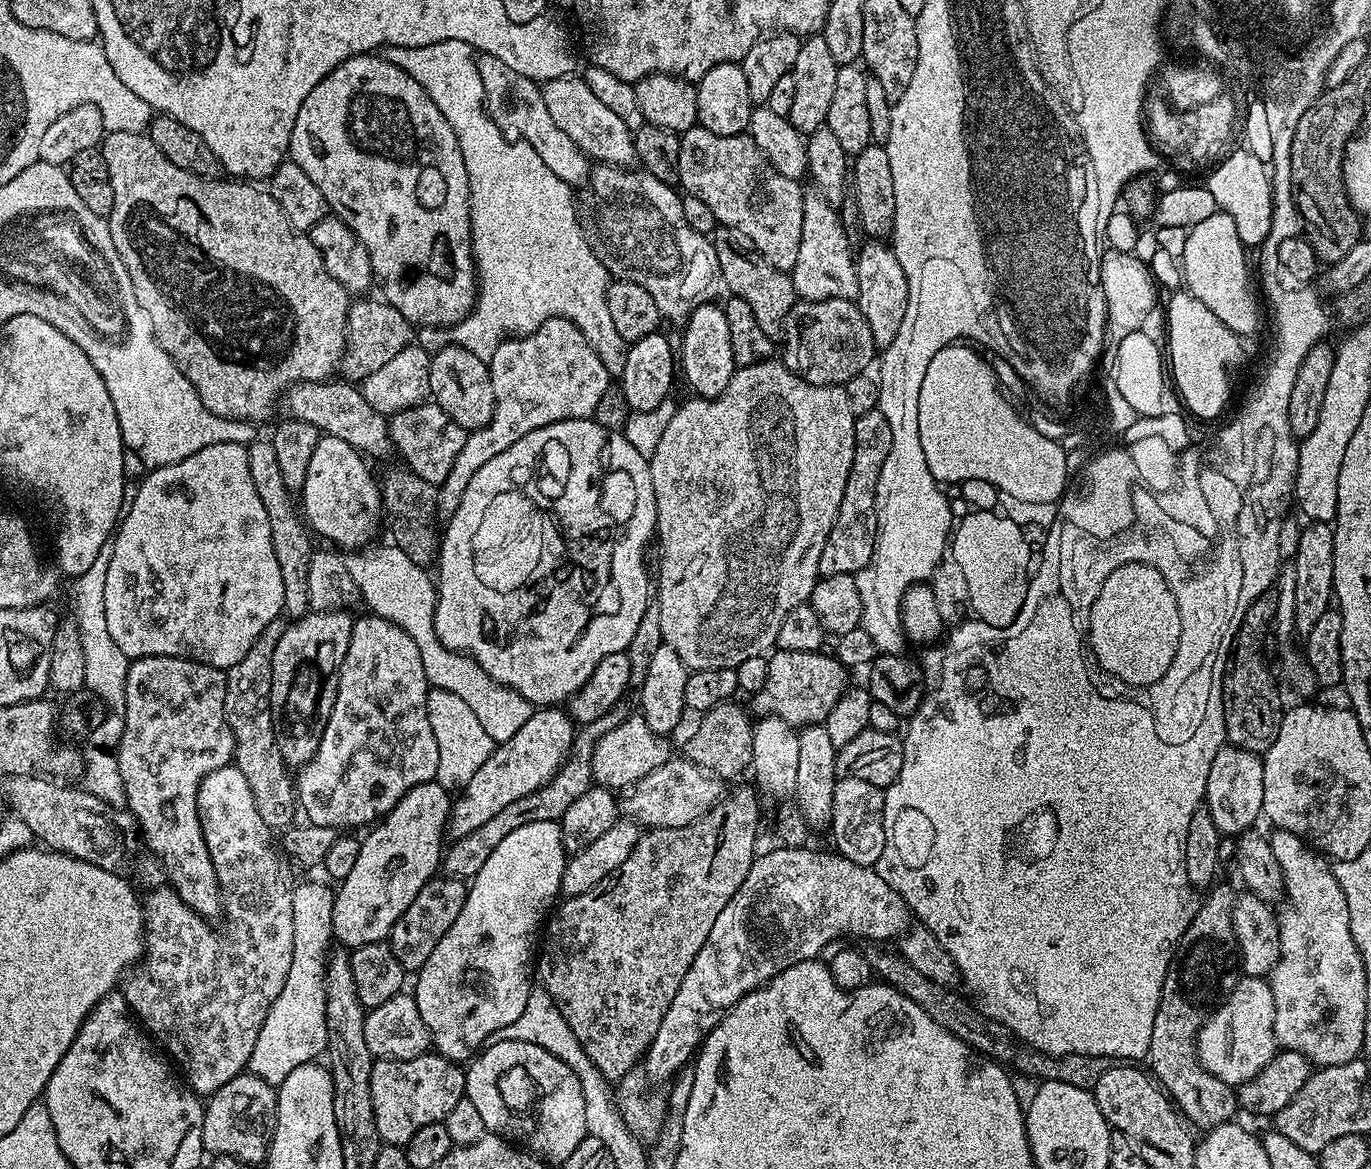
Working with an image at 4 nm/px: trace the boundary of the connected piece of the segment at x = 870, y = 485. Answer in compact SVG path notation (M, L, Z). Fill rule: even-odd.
M879 408L870 410L870 414L856 417L854 462L850 462L850 474L846 474L846 490L842 490L842 506L838 506L836 521L834 526L830 526L826 546L822 546L822 558L818 558L821 576L834 574L855 576L872 561L876 545L878 478L882 478L882 466L886 462L886 454L890 454L893 442L894 434L890 434L890 422L886 422L886 414L882 414Z

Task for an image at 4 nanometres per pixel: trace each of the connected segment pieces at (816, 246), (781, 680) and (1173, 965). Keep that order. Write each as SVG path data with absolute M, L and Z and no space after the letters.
M819 190L805 191L802 202L802 243L798 246L798 262L794 262L790 273L799 299L842 298L855 301L858 294L854 248L848 245L848 232L836 212L839 211Z
M773 651L768 656L766 686L762 686L762 690L758 690L751 697L751 711L760 718L782 718L782 722L797 730L809 728L811 724L823 724L830 710L834 710L838 698L849 687L848 676L849 669L845 668L835 655L824 656L820 651Z
M1217 883L1207 893L1207 895L1209 894L1208 897L1203 897L1200 909L1190 922L1186 934L1182 934L1176 952L1172 955L1170 966L1166 968L1166 982L1162 982L1158 1014L1154 1014L1154 1034L1150 1034L1150 1046L1146 1057L1147 1067L1150 1069L1156 1083L1170 1097L1181 1117L1193 1129L1200 1128L1199 1130L1217 1128L1229 1123L1235 1117L1232 1115L1238 1112L1237 1089L1233 1085L1222 1082L1222 1078L1207 1072L1196 1053L1196 1036L1200 1032L1200 1027L1208 1021L1208 1017L1213 1009L1217 1007L1218 1001L1229 996L1242 979L1240 957L1236 951L1234 922L1232 921L1232 911L1234 910L1237 893L1232 892L1230 885L1219 884Z

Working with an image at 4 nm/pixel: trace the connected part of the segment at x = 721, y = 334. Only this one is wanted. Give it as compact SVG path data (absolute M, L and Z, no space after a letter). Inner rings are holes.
M716 302L698 306L689 314L684 330L684 341L678 344L678 368L682 380L684 376L697 397L713 400L730 386L730 378L734 378L737 370L734 350L730 350L730 325L726 323L723 307Z

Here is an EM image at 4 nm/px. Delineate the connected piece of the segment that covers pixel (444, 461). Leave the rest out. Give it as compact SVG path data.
M425 402L407 408L401 412L395 412L388 421L388 431L392 433L395 447L400 448L404 455L403 463L418 478L424 479L434 485L441 485L446 482L450 474L450 468L454 466L454 460L458 458L462 448L466 446L468 432L458 426L435 402Z

